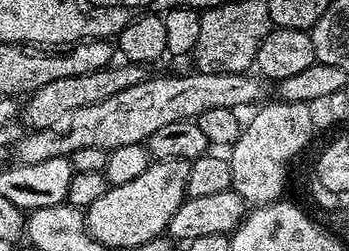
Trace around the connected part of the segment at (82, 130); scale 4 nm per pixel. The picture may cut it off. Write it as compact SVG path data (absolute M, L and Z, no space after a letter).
M195 70L193 74L162 75L159 79L148 77L140 85L108 97L108 101L64 113L64 117L58 118L53 125L26 133L30 135L18 143L17 162L40 165L40 161L72 156L76 149L104 149L109 153L120 145L146 143L156 129L164 129L164 125L172 125L181 119L197 120L198 115L208 113L208 109L243 109L249 103L258 105L267 98L267 80L254 73L204 73Z

